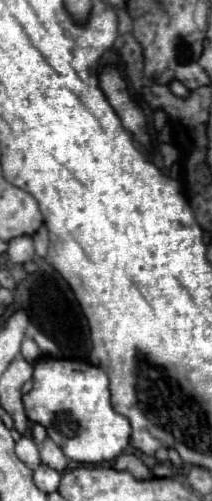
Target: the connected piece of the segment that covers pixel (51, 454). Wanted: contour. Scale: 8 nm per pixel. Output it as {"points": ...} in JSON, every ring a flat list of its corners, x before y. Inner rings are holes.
{"points":[[33,424,33,440,39,448,41,454,41,462,57,472,65,472,67,470,67,458,63,456,61,448,47,436,45,428,39,424]]}

